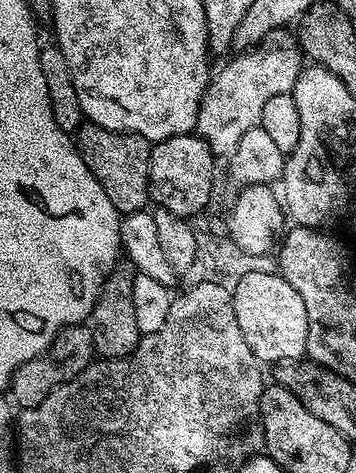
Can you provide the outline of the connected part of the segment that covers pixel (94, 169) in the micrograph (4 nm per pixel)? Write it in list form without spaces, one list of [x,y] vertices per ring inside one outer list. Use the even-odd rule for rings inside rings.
[[[88,120],[82,121],[75,132],[77,150],[83,156],[83,164],[103,184],[111,204],[115,204],[118,214],[133,214],[150,205],[149,196],[149,152],[151,143],[138,134],[128,134],[122,130],[108,130]]]

